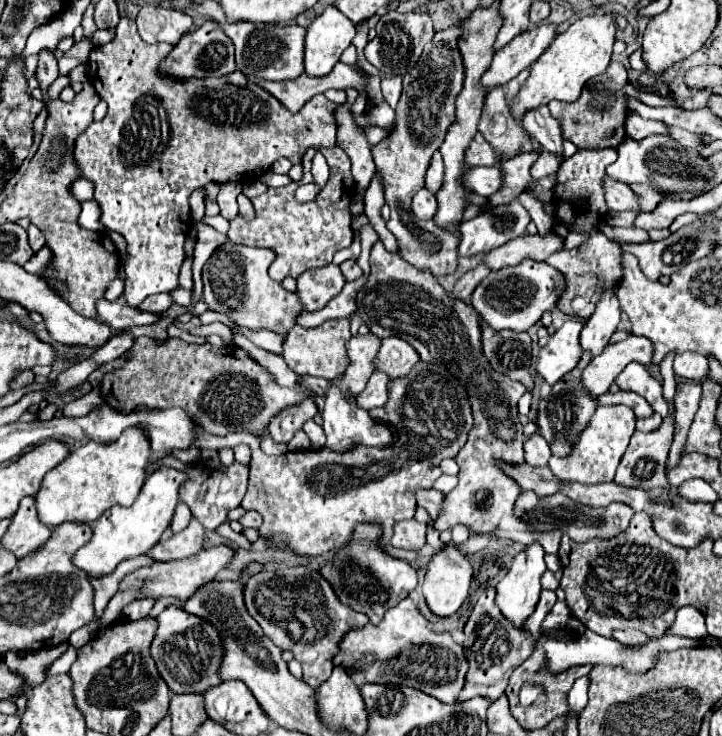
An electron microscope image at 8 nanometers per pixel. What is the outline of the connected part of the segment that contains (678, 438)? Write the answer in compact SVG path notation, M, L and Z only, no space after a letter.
M677 383L677 391L675 391L675 405L681 405L683 407L683 413L681 415L675 415L677 419L677 425L679 425L679 433L675 435L675 441L673 441L673 447L671 447L671 453L669 453L669 465L675 465L681 455L679 451L683 451L683 445L685 445L685 435L689 431L689 425L693 421L693 415L697 413L697 407L699 407L699 401L701 401L701 385L697 383Z

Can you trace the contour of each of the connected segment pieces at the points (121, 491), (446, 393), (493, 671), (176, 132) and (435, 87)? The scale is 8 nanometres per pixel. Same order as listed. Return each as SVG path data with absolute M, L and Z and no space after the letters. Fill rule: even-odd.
M141 427L125 429L123 435L113 443L89 441L73 449L67 459L63 459L43 477L41 489L35 495L39 521L47 527L57 527L65 521L91 525L105 509L113 505L129 507L145 483L149 455L149 439Z
M419 361L415 363L413 371L405 377L399 377L399 379L391 379L389 383L389 399L385 403L385 407L379 407L379 409L371 409L371 419L375 421L381 421L381 423L387 423L391 425L395 431L397 431L397 437L393 439L391 445L387 447L363 447L363 445L357 445L355 449L347 451L347 453L333 453L329 449L321 449L321 451L291 451L291 453L285 453L283 457L269 457L261 451L259 447L259 437L255 435L243 435L243 433L231 433L231 435L225 435L225 437L215 437L215 435L209 435L201 427L196 428L196 441L195 446L199 449L212 449L219 451L221 447L235 447L237 443L247 443L251 447L251 473L249 473L249 487L247 487L247 493L241 501L241 507L243 509L255 509L257 513L261 513L263 517L263 525L259 527L259 537L263 539L275 539L275 537L285 537L287 541L287 549L291 549L295 555L301 555L301 557L317 557L317 555L323 555L325 551L333 549L333 547L341 547L345 545L349 539L351 539L351 533L353 533L353 527L357 523L371 523L371 521L377 521L383 525L383 543L389 543L391 539L391 533L393 533L393 523L397 521L403 521L403 519L413 519L413 513L415 513L415 495L413 491L415 489L431 489L435 479L441 477L441 467L439 463L447 457L455 457L459 453L459 449L465 445L467 441L467 433L469 429L473 427L473 417L471 417L471 403L469 403L469 397L467 397L467 389L457 381L457 379L449 379L445 375L445 369L441 365L433 365L433 363L425 363L425 361Z
M495 589L483 591L479 601L475 603L471 617L465 623L463 649L465 649L465 657L469 661L469 683L459 693L459 699L457 699L459 703L473 699L473 697L487 697L487 699L495 701L499 695L503 695L503 691L509 683L509 675L515 671L515 667L519 667L531 655L535 639L539 637L539 631L541 631L541 621L551 611L555 601L557 601L555 593L543 589L535 613L527 619L527 623L523 627L513 627L495 607Z
M123 17L117 25L117 37L111 43L93 47L87 61L89 79L93 79L95 91L107 101L109 109L103 121L93 121L89 129L79 135L75 143L75 161L83 177L91 179L95 185L95 201L101 205L101 223L109 231L121 233L127 243L123 295L131 307L139 307L147 295L179 287L177 275L185 261L185 237L191 229L189 195L197 187L227 181L249 183L257 175L267 173L279 157L287 157L297 165L309 147L321 149L339 145L335 123L339 105L325 99L325 95L317 95L293 115L267 91L245 79L241 71L225 77L191 79L187 83L169 81L159 75L159 63L171 49L173 45L167 43L143 43L135 21Z
M447 27L443 31L437 31L435 37L427 43L427 47L423 47L423 55L419 57L417 67L413 67L409 71L409 75L403 77L403 91L401 91L401 99L395 107L395 129L391 131L391 135L387 135L383 141L379 141L373 149L373 161L377 165L377 171L381 175L383 181L383 191L385 191L385 203L391 207L391 217L387 221L387 229L395 235L397 245L399 245L399 255L411 263L417 269L431 269L431 273L437 275L445 275L445 273L453 273L457 269L457 243L459 243L459 235L453 231L443 231L441 227L435 227L433 221L419 221L413 211L411 211L411 199L413 195L425 185L425 171L431 163L431 155L441 147L447 127L455 121L455 99L463 87L463 59L459 53L459 43L461 39L461 29L459 27Z

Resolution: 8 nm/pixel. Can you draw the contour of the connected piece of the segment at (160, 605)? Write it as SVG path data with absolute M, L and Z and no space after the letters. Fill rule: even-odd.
M161 599L161 601L157 601L157 603L153 605L153 609L151 609L151 611L145 615L145 619L157 617L157 615L159 615L159 613L161 613L161 611L167 607L167 605L179 605L179 607L181 607L181 605L183 605L183 601L175 601L175 599Z

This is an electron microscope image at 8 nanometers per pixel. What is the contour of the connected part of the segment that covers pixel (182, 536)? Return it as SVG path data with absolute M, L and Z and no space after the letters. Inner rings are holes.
M191 517L191 523L187 529L181 533L175 533L167 541L159 541L151 551L147 553L153 561L175 561L175 559L185 559L203 549L203 525L197 523L195 517Z

